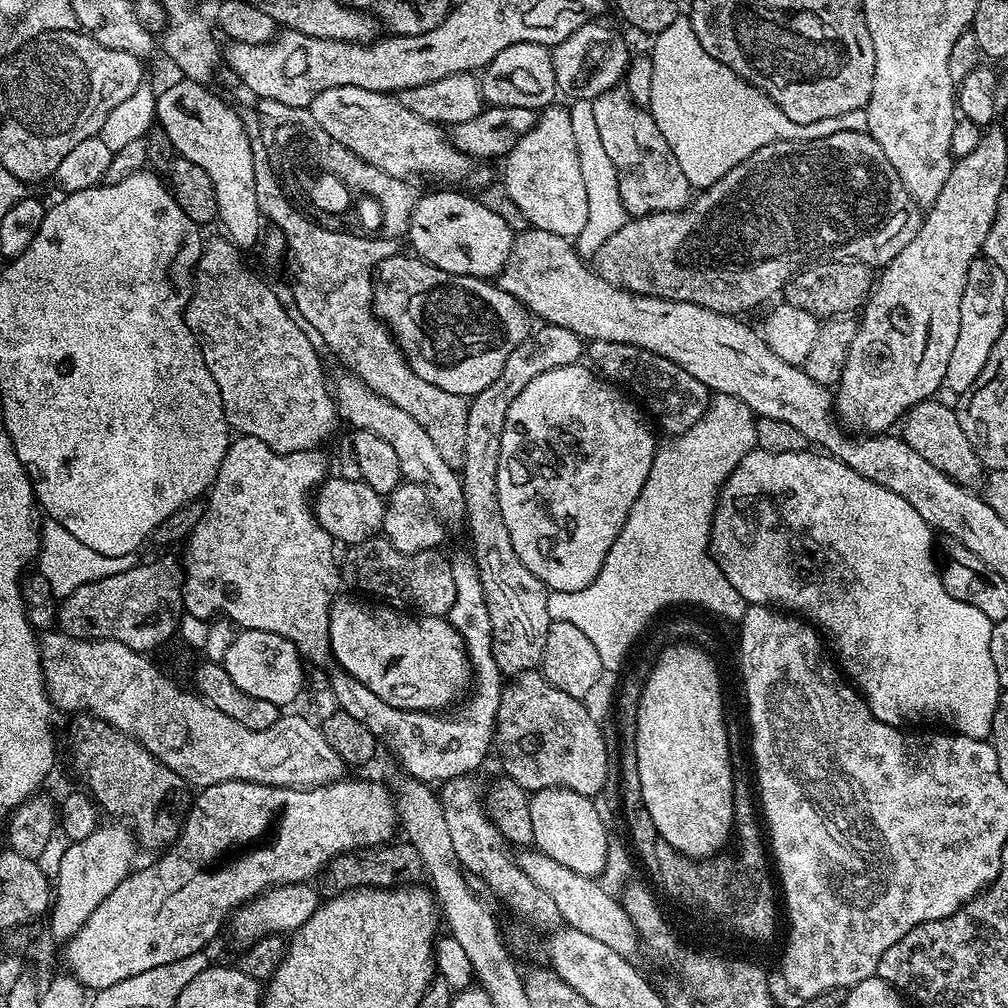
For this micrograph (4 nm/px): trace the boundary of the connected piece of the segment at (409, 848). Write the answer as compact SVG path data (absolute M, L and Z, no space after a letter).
M407 840L396 843L389 842L378 848L361 848L334 858L318 877L318 891L321 897L339 896L341 892L352 892L355 888L362 888L365 885L370 888L387 890L419 883L425 871L418 850Z

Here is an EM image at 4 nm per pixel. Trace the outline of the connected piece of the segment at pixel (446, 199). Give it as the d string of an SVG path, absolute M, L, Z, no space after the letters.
M432 192L429 196L421 195L412 208L412 216L408 220L408 231L406 233L406 240L412 243L413 249L411 248L411 251L419 259L423 260L425 264L432 264L438 270L446 270L455 276L478 276L481 278L496 278L504 271L504 267L508 261L508 255L512 249L513 239L514 233L510 226L506 224L505 219L500 218L498 214L494 214L493 210L488 210L475 195L463 196L460 192Z

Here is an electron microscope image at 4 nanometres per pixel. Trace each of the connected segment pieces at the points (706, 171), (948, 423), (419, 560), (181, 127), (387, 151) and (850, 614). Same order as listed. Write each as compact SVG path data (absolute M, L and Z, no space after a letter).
M687 15L677 16L666 30L662 30L656 37L656 45L650 49L653 62L653 88L650 111L658 122L658 130L662 130L662 138L670 146L674 158L678 158L678 166L682 166L682 174L686 174L688 183L693 189L703 190L718 182L738 162L750 158L762 146L775 140L813 140L829 136L835 132L863 132L867 129L868 119L864 109L850 110L834 118L822 118L822 122L813 124L799 124L790 122L786 114L764 92L758 91L734 70L722 66L706 50L702 50L702 42L698 42L698 34L694 34L694 26Z
M929 398L908 409L902 420L902 438L908 443L910 450L914 450L914 454L919 454L921 458L926 458L930 466L942 470L942 474L946 474L957 484L972 486L982 476L980 459L974 446L970 446L970 438L966 438L966 430L958 426L955 407L948 405L947 408L938 401L939 399Z
M373 538L353 544L347 549L348 552L348 572L352 575L352 580L356 583L356 588L360 592L372 591L374 595L380 596L384 592L385 601L396 606L409 604L417 613L425 616L447 617L450 606L454 606L454 574L452 573L452 561L447 555L443 556L443 551L433 550L431 552L419 552L418 554L406 554L402 550L394 550L394 546L383 538Z
M185 78L170 85L157 95L156 116L159 127L166 130L167 137L173 142L177 155L184 156L190 162L197 163L206 171L214 184L215 198L218 201L217 219L222 222L229 240L241 251L246 252L255 243L259 243L262 231L262 215L256 197L256 180L254 180L254 160L250 138L237 109L230 108L220 97L208 90L203 83Z
M334 86L314 98L310 111L315 127L326 130L330 138L342 142L346 150L354 150L370 166L378 166L378 170L399 180L424 175L460 180L473 171L473 161L448 136L444 137L445 129L441 125L418 118L395 95L362 90L358 86Z
M753 450L728 475L728 481L721 488L720 499L716 502L716 513L712 515L710 541L712 557L716 559L722 574L730 578L730 586L739 588L749 605L783 609L785 613L814 622L815 627L825 633L828 631L836 643L836 652L840 655L838 664L843 675L868 701L868 708L874 718L887 724L904 726L907 725L907 720L932 720L937 716L944 723L941 725L947 726L953 733L975 740L988 740L992 734L994 710L998 706L1002 691L998 682L998 670L994 670L994 658L990 658L990 634L994 621L986 618L982 610L974 610L974 606L958 602L958 598L950 598L950 594L946 594L946 586L940 577L941 569L937 561L936 564L932 561L933 529L929 528L922 514L918 514L918 510L914 510L914 506L910 506L906 498L886 490L881 484L876 484L865 476L859 476L836 457L812 451L816 450L784 454Z

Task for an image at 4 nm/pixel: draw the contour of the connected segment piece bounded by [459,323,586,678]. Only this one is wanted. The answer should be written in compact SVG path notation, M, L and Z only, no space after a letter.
M541 323L529 332L518 350L514 350L514 354L506 358L502 374L498 374L498 378L494 378L494 382L490 382L486 390L468 400L466 450L464 463L459 469L464 495L464 520L472 535L470 551L486 598L486 610L490 610L494 662L498 662L498 670L508 678L540 668L546 634L553 620L548 613L550 589L534 574L530 574L530 570L526 570L526 566L518 558L518 550L514 550L514 542L510 542L506 518L502 518L502 506L498 502L498 462L502 450L502 430L506 426L506 414L514 398L518 398L518 394L522 394L522 390L526 390L526 386L530 386L530 382L538 378L538 374L581 363L585 352L586 341L583 336L574 334L574 330L566 330L557 324Z

